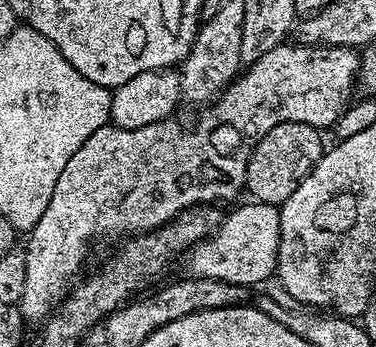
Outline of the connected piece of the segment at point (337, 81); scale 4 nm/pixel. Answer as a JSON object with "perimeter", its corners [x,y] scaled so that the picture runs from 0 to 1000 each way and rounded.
{"perimeter":[[[755,127],[726,138],[726,150],[705,150],[694,173],[665,182],[532,326],[543,329],[508,366],[465,352],[463,337],[418,357],[386,357],[386,369],[322,369],[287,357],[258,369],[258,380],[247,380],[247,392],[237,392],[237,403],[226,403],[226,415],[215,415],[215,427],[184,450],[184,473],[173,473],[162,507],[152,507],[152,542],[141,542],[141,568],[109,634],[98,634],[93,654],[69,677],[66,841],[45,876],[64,919],[114,916],[154,885],[202,804],[223,787],[221,764],[242,732],[242,706],[261,686],[324,689],[346,674],[388,674],[473,628],[484,605],[585,588],[630,568],[636,556],[646,559],[654,476],[662,473],[670,424],[737,357],[801,349],[846,369],[891,363],[920,320],[912,314],[934,271],[934,236],[939,248],[955,222],[955,156],[928,133],[782,130]]]}

